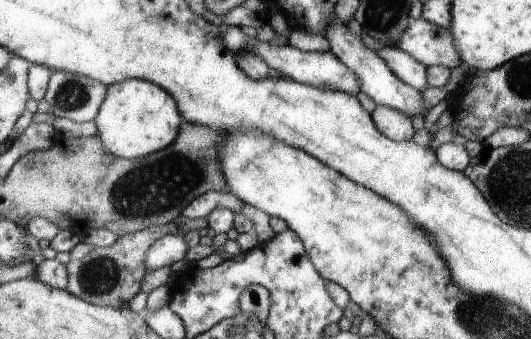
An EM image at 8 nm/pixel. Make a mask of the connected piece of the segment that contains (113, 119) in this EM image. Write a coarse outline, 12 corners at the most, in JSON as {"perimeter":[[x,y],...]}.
{"perimeter":[[147,80],[109,85],[94,121],[131,160],[171,146],[177,100]]}

